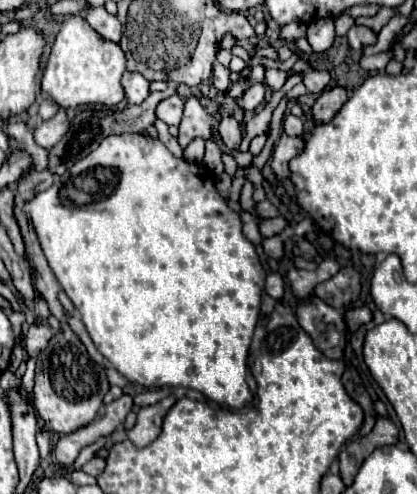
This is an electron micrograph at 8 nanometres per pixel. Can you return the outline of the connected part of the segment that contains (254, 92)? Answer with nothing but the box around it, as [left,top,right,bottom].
[237,84,265,110]

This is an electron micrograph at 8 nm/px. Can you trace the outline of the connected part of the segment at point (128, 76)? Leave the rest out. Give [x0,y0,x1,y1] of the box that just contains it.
[121,72,149,104]

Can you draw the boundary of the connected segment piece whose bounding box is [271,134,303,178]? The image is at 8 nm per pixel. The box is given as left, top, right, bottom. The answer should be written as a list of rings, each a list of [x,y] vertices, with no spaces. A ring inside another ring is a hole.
[[[281,134],[281,140],[277,142],[275,150],[273,150],[273,172],[277,178],[287,178],[289,176],[289,160],[293,156],[297,156],[303,150],[303,140],[301,138],[291,138],[287,134]]]

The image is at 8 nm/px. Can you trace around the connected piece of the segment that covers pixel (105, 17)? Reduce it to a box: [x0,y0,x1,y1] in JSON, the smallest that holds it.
[85,6,123,42]

